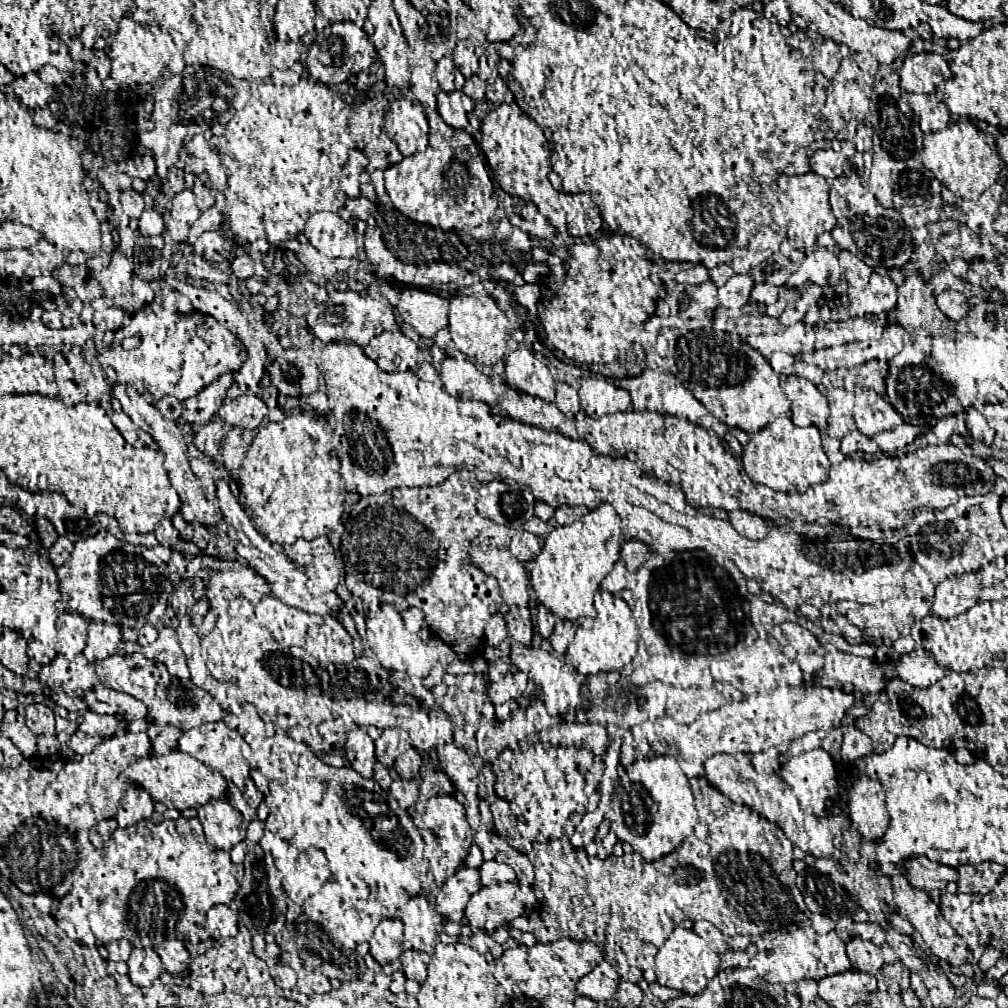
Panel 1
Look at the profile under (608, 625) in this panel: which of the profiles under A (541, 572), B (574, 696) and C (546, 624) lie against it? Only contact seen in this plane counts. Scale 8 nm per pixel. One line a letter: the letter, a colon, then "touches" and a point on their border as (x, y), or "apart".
A: touches (592, 606)
B: touches (566, 663)
C: apart

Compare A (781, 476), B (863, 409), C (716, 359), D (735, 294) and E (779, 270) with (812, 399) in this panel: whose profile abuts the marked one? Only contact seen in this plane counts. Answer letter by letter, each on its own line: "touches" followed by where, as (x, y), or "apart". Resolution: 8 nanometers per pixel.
A: touches (805, 426)
B: apart
C: touches (786, 396)
D: apart
E: apart

